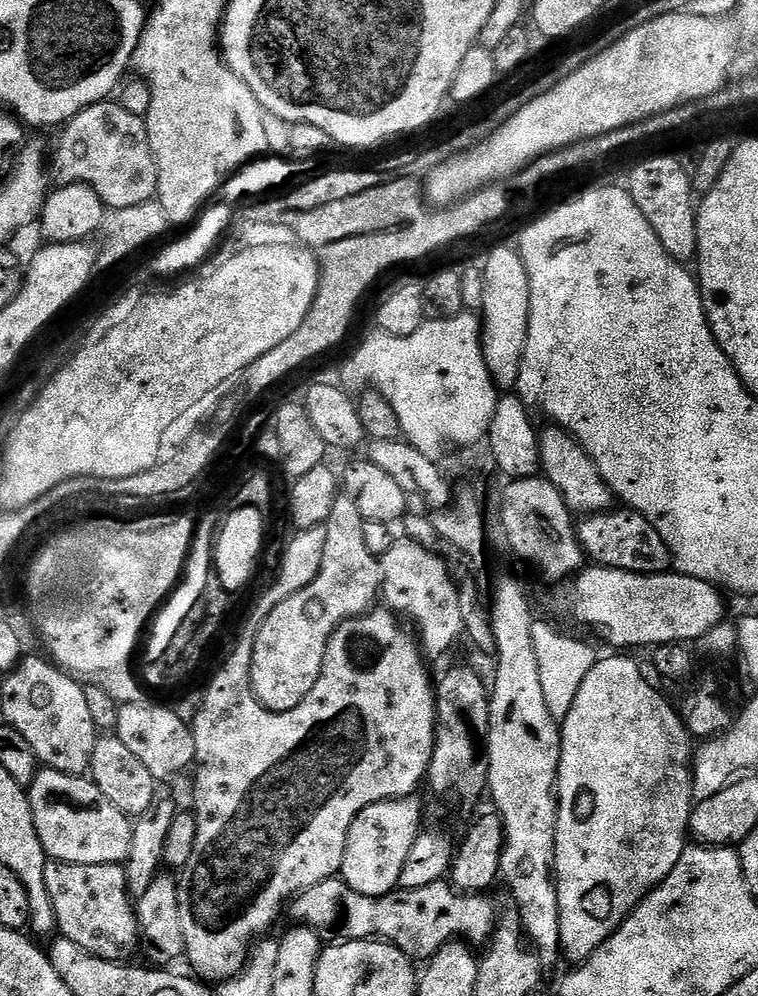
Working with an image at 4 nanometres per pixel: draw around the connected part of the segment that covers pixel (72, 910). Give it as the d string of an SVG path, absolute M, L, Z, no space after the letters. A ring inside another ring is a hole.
M49 859L44 881L50 902L54 902L56 926L63 939L78 942L82 950L98 958L117 962L128 958L136 943L141 943L134 901L128 895L126 874L121 865L71 864Z

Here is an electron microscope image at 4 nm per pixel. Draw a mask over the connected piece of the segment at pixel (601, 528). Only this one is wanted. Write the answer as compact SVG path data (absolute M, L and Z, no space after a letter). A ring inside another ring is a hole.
M613 507L607 512L594 512L579 521L578 535L580 547L589 557L592 556L601 568L626 570L627 572L667 572L672 568L672 555L662 542L662 534L654 530L654 526L646 517L631 508Z

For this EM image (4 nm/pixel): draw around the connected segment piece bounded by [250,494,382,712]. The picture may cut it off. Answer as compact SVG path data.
M343 494L337 496L330 509L328 520L322 525L326 530L326 546L322 554L322 566L314 582L310 582L302 590L286 598L281 604L276 604L270 609L265 620L260 621L260 628L256 631L254 642L250 678L252 679L252 692L257 702L262 707L270 709L271 712L294 710L303 702L306 694L314 690L322 674L328 639L332 637L336 627L342 622L373 611L375 604L372 603L381 595L380 562L377 557L370 554L370 549L366 546L362 531L364 521L354 498Z

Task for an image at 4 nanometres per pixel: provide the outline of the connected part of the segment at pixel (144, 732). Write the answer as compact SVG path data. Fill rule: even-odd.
M148 702L121 704L114 735L146 765L146 770L150 770L150 774L154 774L158 782L164 782L193 767L196 747L192 729L178 718L171 707L163 708L160 704Z

